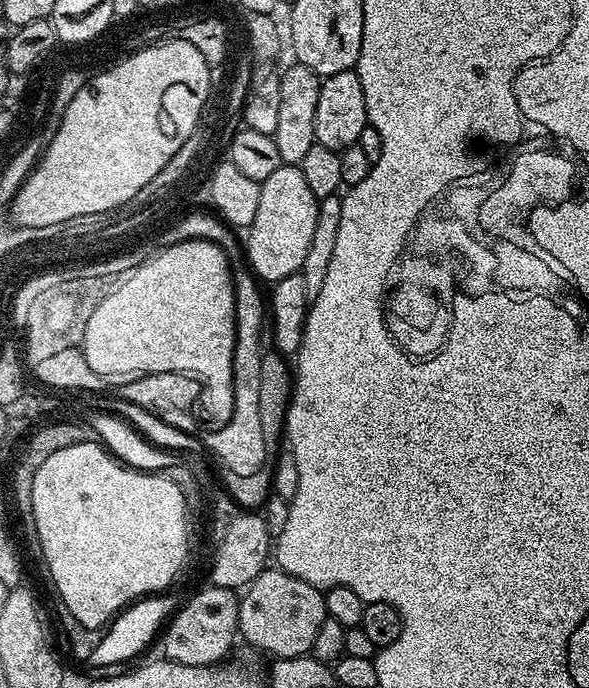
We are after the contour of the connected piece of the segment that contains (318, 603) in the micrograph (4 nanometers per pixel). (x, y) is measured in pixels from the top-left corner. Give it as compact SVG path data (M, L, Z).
M275 566L259 572L240 596L239 635L258 651L269 652L269 657L277 660L309 655L314 638L318 638L318 630L322 630L322 622L327 619L324 592Z

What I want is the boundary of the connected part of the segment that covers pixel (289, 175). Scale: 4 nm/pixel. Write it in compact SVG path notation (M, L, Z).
M284 164L261 183L258 210L254 222L246 229L248 263L261 281L275 282L301 271L313 241L318 212L316 195L310 190L306 178L302 178L299 166Z

